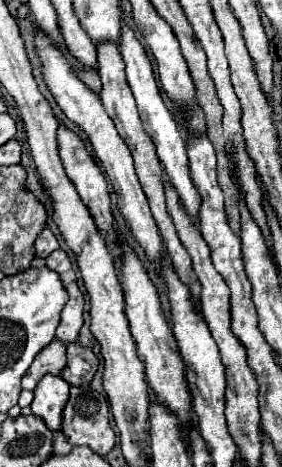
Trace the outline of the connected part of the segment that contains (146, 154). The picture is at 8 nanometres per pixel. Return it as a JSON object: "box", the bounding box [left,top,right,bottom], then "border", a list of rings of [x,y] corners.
{"box":[98,41,202,297],"border":[[[102,41],[98,45],[98,73],[100,73],[100,81],[102,81],[102,91],[100,91],[100,99],[106,107],[106,113],[110,115],[110,119],[114,121],[116,129],[118,129],[118,135],[124,139],[124,143],[128,145],[132,157],[134,157],[134,169],[136,169],[136,175],[140,179],[140,185],[148,197],[148,203],[150,203],[150,211],[152,211],[152,217],[162,233],[162,239],[164,239],[164,245],[168,249],[168,255],[172,257],[172,263],[174,263],[174,269],[176,273],[180,275],[180,279],[190,287],[192,295],[198,297],[202,287],[198,283],[198,277],[192,269],[192,261],[190,261],[190,255],[186,251],[186,247],[180,243],[178,235],[176,235],[176,229],[174,229],[174,223],[170,219],[170,215],[166,213],[166,203],[164,203],[164,171],[162,171],[162,165],[156,157],[156,147],[154,147],[154,141],[146,135],[146,131],[142,129],[142,123],[140,123],[140,117],[138,117],[138,109],[136,109],[136,103],[134,103],[134,97],[132,97],[132,91],[128,87],[128,81],[126,81],[126,75],[124,75],[124,63],[122,63],[122,57],[120,57],[120,51],[114,43],[110,41]]]}

